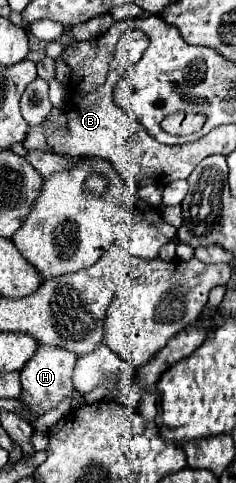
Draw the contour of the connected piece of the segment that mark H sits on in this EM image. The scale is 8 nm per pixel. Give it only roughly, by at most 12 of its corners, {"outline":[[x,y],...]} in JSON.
{"outline":[[39,346],[19,402],[41,416],[73,394],[77,356]]}

